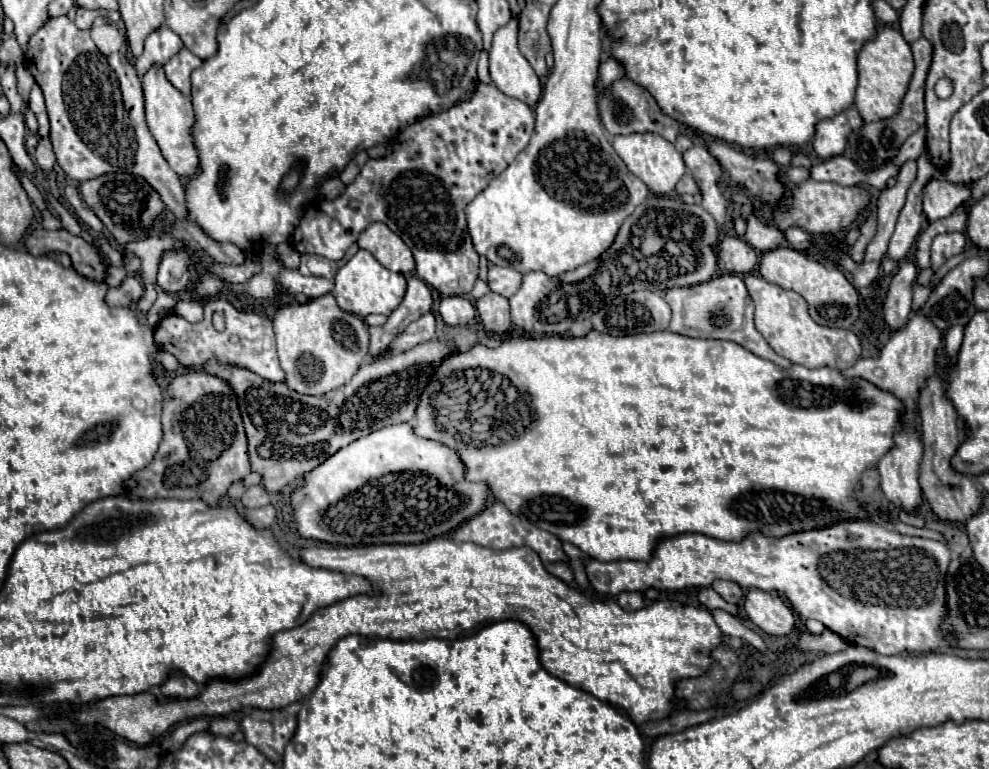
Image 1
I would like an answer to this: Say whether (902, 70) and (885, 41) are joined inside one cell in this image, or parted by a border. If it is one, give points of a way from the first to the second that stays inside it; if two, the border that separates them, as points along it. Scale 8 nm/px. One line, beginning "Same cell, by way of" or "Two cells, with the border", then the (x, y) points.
Same cell, by way of (895, 56)

